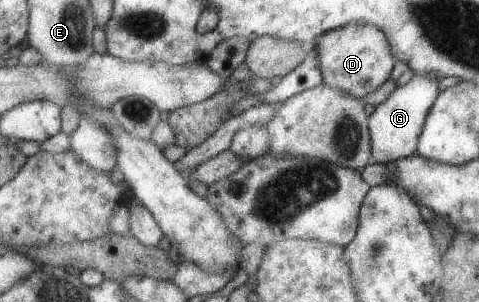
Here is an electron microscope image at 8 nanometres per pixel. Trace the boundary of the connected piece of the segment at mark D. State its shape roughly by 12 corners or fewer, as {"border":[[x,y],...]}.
{"border":[[376,25],[319,36],[323,83],[361,100],[397,60]]}

